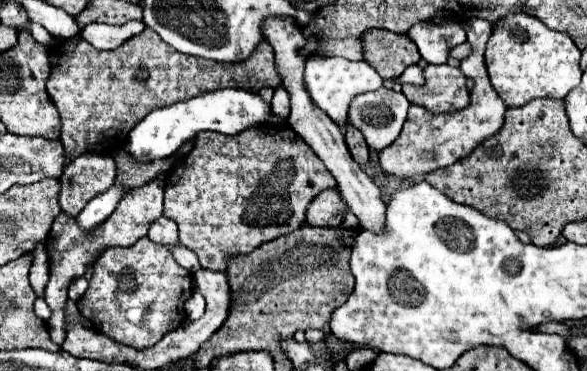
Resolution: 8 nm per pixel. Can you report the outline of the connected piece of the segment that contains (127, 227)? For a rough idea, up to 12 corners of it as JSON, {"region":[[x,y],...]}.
{"region":[[161,179],[129,191],[93,231],[59,213],[45,241],[47,325],[67,337],[71,281],[109,247],[131,247],[163,215]]}

